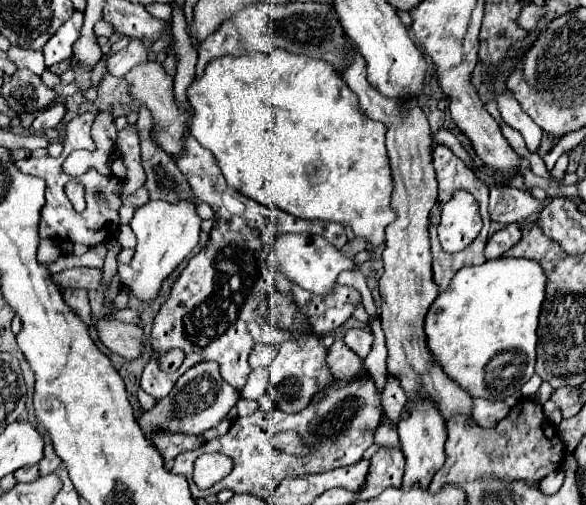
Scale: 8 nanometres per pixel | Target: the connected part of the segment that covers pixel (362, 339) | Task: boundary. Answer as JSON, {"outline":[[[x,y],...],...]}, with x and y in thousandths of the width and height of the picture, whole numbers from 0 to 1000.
{"outline":[[[599,651],[589,663],[589,679],[596,691],[602,691],[616,711],[623,711],[637,683],[637,659],[626,651]]]}

